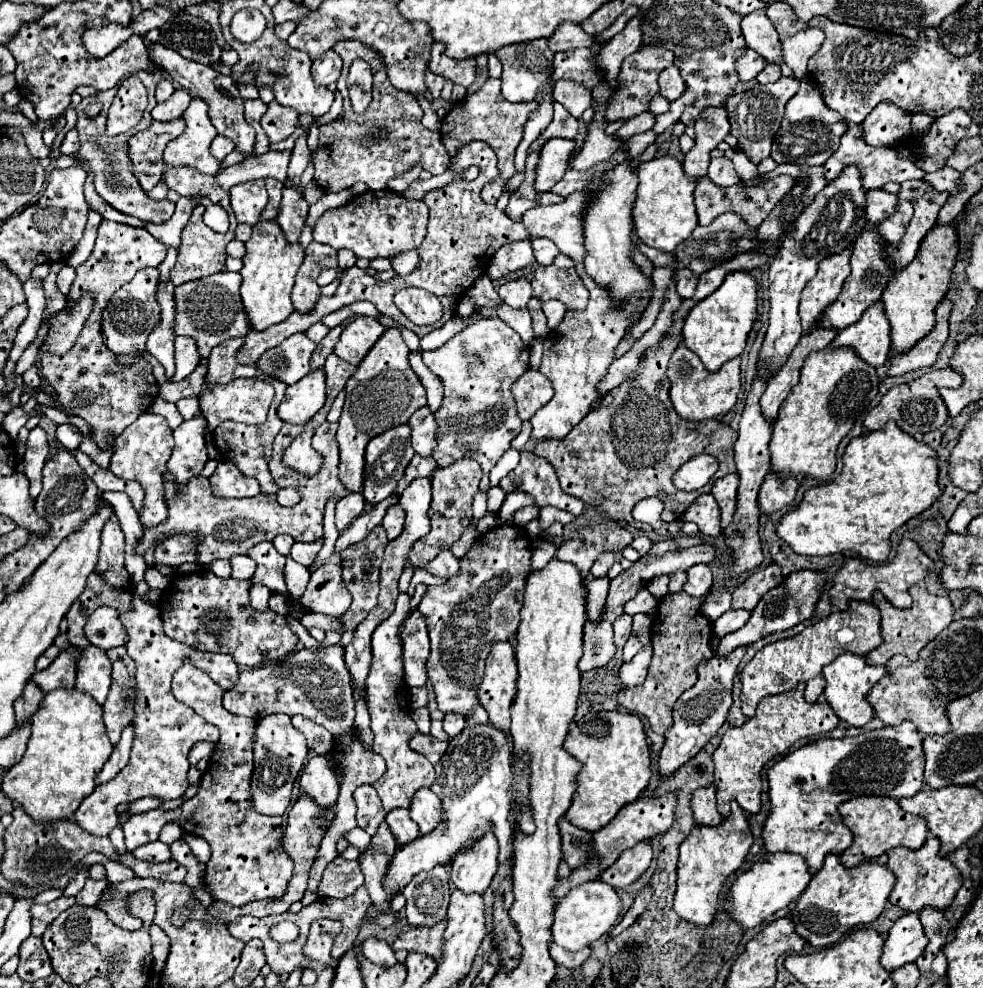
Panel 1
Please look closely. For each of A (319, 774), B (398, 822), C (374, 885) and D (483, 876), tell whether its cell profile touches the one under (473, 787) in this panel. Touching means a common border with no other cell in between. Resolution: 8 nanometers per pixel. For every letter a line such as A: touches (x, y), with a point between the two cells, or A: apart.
A: apart
B: touches (410, 840)
C: touches (384, 874)
D: touches (477, 840)

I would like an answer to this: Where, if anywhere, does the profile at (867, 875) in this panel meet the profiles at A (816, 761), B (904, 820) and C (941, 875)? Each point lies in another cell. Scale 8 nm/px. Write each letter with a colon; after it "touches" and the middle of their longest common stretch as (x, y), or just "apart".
A: touches (824, 858)
B: touches (854, 866)
C: touches (893, 883)

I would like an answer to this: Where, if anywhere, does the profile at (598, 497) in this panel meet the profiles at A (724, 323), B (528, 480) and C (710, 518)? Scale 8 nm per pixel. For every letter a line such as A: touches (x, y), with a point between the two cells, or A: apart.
A: touches (707, 296)
B: touches (558, 480)
C: touches (692, 502)

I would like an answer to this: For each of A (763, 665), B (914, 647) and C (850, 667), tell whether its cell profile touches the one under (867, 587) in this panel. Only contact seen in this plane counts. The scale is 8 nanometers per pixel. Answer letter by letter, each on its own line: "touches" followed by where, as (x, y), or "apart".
A: touches (849, 601)
B: touches (891, 602)
C: apart

